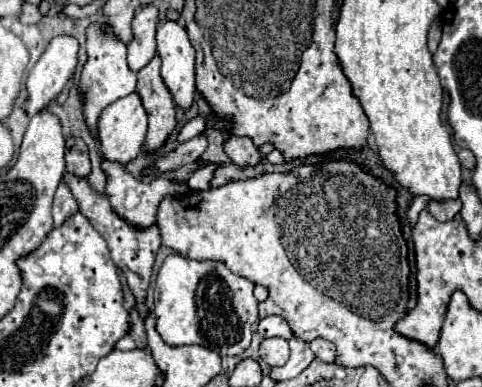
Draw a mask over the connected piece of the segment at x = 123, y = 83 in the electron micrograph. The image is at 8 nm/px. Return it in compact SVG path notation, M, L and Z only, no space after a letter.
M90 25L86 31L86 49L88 49L88 63L82 69L80 75L80 89L86 95L86 103L84 103L84 117L92 129L92 135L96 137L96 121L98 115L102 113L102 109L110 103L114 103L116 99L120 99L122 95L130 95L136 91L136 73L128 67L126 63L126 45L120 43L118 39L114 39L112 35L106 35L102 31L102 27L98 25Z

